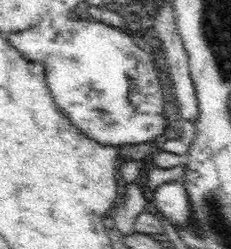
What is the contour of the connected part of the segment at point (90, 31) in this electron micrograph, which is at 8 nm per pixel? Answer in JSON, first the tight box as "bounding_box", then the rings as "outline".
{"bounding_box":[44,22,167,146],"outline":[[[86,22],[84,28],[72,34],[68,46],[64,46],[58,56],[44,60],[46,88],[57,104],[58,111],[66,116],[67,122],[78,127],[89,139],[106,146],[151,142],[164,134],[164,108],[167,106],[152,59],[148,52],[134,44],[128,34],[102,22]]]}

